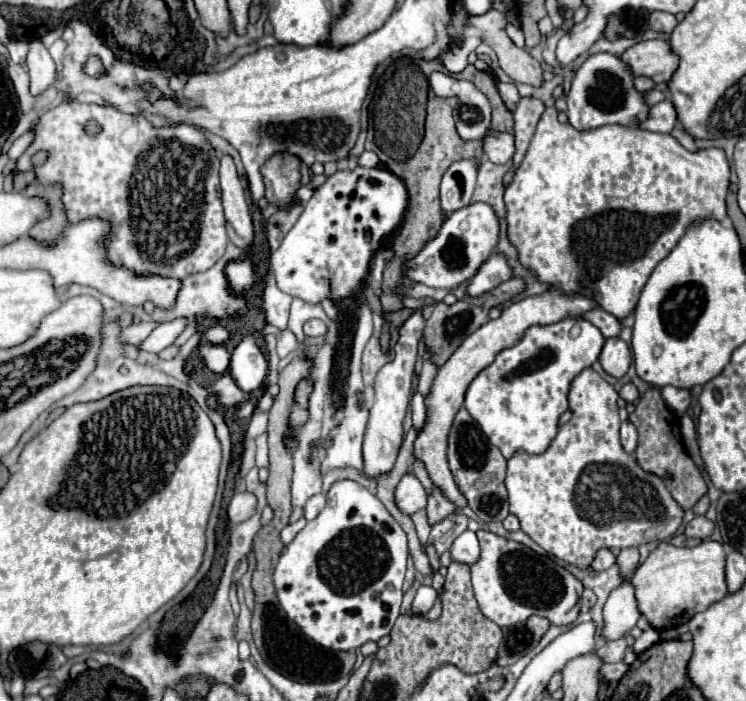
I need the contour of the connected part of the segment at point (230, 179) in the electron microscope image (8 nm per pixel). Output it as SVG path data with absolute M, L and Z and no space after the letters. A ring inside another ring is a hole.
M230 155L220 157L220 189L228 237L240 249L248 249L248 245L254 239L252 217L244 199L244 189L238 179L234 159Z

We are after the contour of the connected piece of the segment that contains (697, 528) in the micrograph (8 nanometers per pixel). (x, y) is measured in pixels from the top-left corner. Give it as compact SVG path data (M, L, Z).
M694 517L686 527L684 535L686 537L696 537L696 539L708 539L714 531L714 523L708 521L706 517Z

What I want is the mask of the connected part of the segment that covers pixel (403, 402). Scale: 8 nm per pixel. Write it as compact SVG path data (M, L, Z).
M422 307L414 309L412 315L400 325L398 329L398 341L392 345L392 361L386 363L374 383L374 403L370 407L370 417L364 433L364 443L362 443L362 457L364 457L364 475L378 479L380 475L386 475L392 471L398 449L402 445L404 437L404 415L410 405L410 387L412 387L412 377L414 377L414 365L418 357L418 341L422 339L422 329L424 329L424 315Z

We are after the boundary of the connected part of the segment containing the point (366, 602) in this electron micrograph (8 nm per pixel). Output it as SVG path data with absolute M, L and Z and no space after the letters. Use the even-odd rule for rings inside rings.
M338 481L318 517L284 547L272 579L280 607L306 637L332 651L350 651L390 635L400 615L406 561L406 533L378 497L356 481Z

